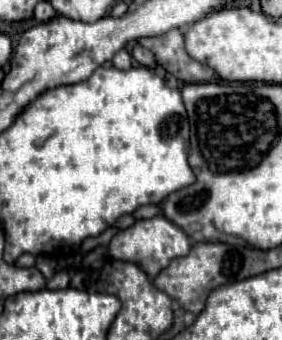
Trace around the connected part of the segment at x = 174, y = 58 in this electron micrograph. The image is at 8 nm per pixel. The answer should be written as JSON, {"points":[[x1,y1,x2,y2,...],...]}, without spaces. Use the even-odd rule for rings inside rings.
{"points":[[172,29,160,37,146,37,138,43,150,49,158,59,158,65,168,73,174,73,182,83,204,83,214,79,214,71,210,67,190,59,184,49,184,35,180,29]]}

